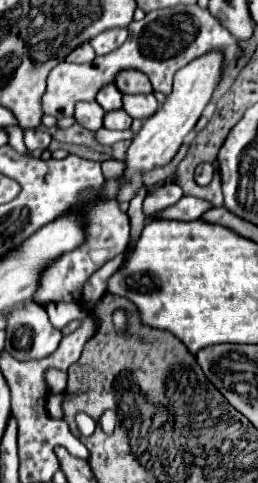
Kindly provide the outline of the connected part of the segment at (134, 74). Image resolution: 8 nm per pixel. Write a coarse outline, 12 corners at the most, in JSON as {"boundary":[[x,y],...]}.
{"boundary":[[137,70],[117,74],[123,94],[151,94],[149,78]]}

